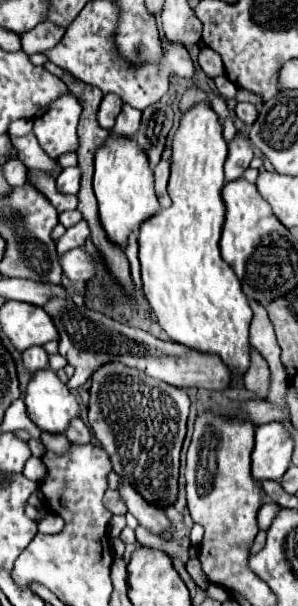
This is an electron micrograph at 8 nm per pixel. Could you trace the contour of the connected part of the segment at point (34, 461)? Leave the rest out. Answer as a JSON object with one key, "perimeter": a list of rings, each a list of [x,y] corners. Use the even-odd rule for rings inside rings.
{"perimeter":[[[30,457],[26,461],[22,475],[26,475],[34,483],[42,483],[44,477],[46,477],[46,465],[42,465],[42,459],[38,459],[38,457]]]}

